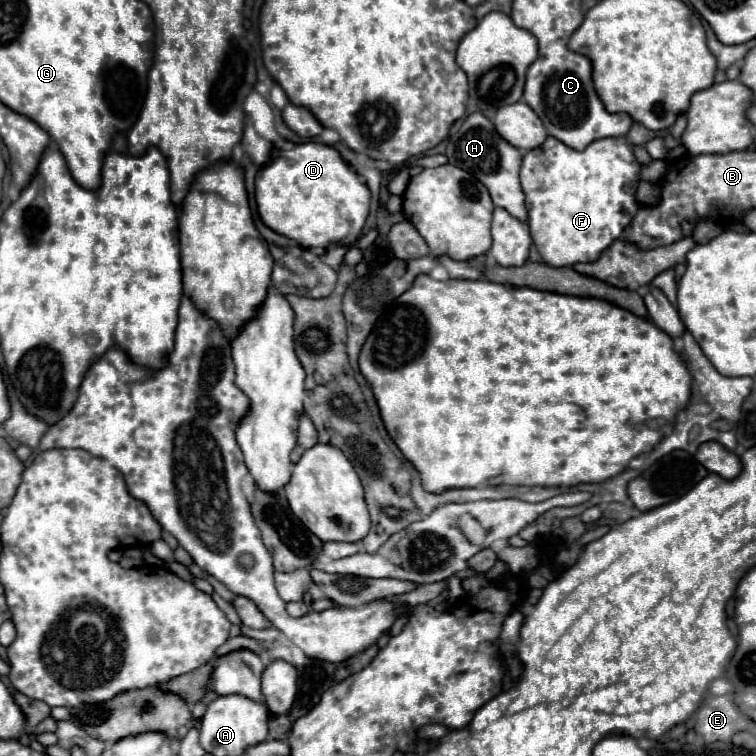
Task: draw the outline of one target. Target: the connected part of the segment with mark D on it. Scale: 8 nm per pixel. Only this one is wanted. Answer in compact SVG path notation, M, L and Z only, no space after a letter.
M309 141L289 151L279 151L279 157L267 163L257 173L255 199L257 199L259 217L269 229L297 241L301 247L307 249L307 247L327 247L327 243L353 245L367 221L371 193L367 185L359 179L355 169L341 159L337 149Z

